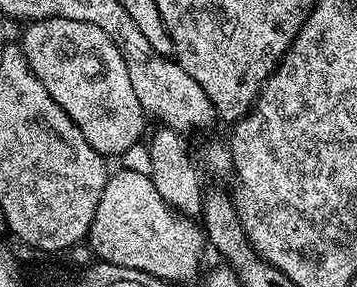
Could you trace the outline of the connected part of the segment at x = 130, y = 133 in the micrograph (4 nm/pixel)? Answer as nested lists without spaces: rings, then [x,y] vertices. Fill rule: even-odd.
[[[47,18],[31,23],[27,27],[22,41],[22,49],[34,76],[42,80],[42,88],[54,96],[58,108],[74,120],[74,124],[86,136],[86,144],[105,156],[124,154],[136,146],[140,137],[143,139],[146,115],[142,104],[138,104],[138,95],[130,85],[130,72],[126,72],[126,62],[120,49],[98,28],[89,22],[78,20],[62,20],[61,18]]]

